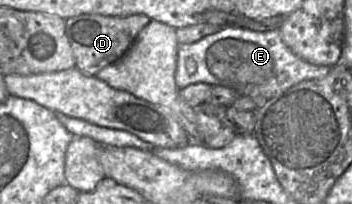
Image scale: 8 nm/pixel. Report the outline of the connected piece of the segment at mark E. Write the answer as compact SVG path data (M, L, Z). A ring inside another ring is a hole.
M227 27L190 44L179 45L175 82L179 89L196 83L223 86L233 89L239 96L273 99L288 88L305 80L326 76L332 66L311 64L292 52L283 42L279 30L264 32L239 27Z

